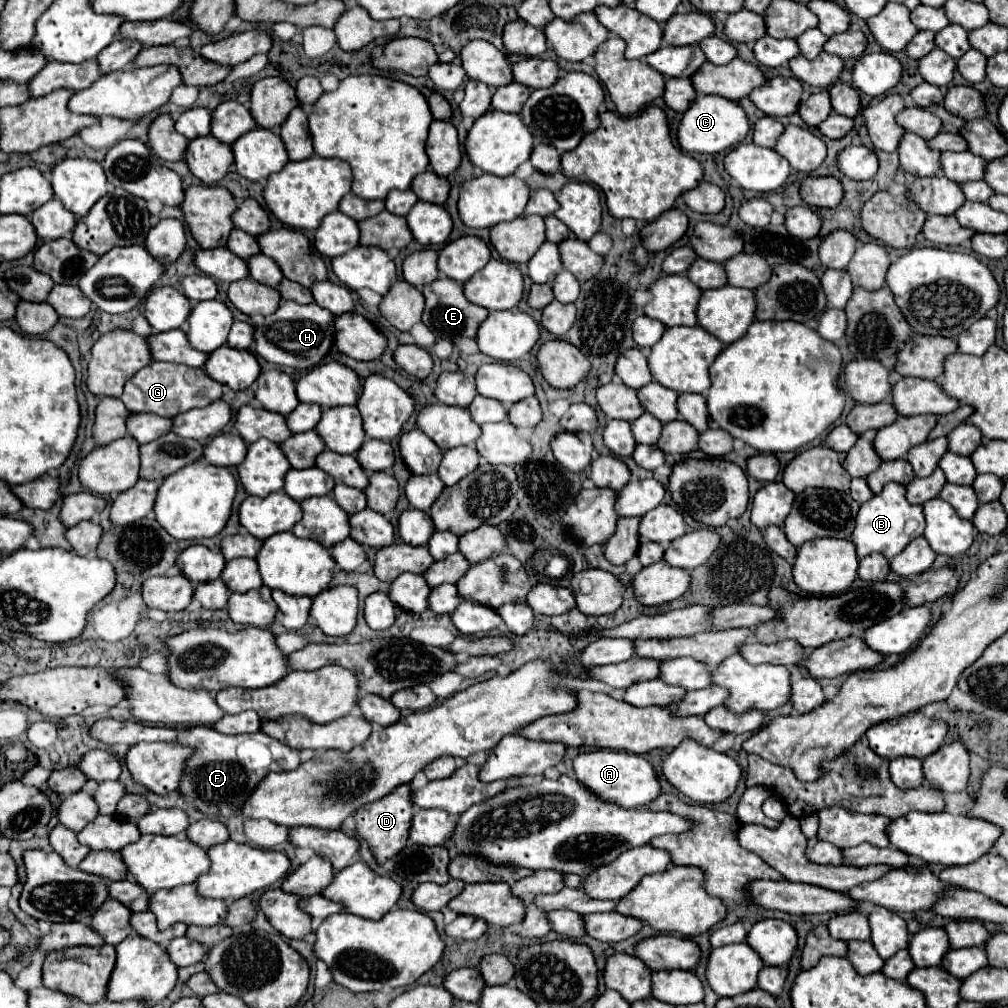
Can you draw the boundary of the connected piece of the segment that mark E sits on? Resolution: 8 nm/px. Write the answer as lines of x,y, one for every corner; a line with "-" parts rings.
439,277
433,283
423,287
423,295
425,295
425,313
423,313
423,323
431,329
431,333
437,339
449,339
455,341
457,337
471,337
475,339
479,325
485,321
485,317
489,315
489,311
485,307
479,307
475,303
471,303
465,293
463,293
463,285
459,281
453,281
449,277

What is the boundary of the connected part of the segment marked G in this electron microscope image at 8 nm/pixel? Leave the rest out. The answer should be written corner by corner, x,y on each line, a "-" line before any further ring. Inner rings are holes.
153,361
151,365
143,367
139,373
135,373
129,379
121,399
127,407
133,407
129,408
133,413
157,413
161,417
173,419
177,413
189,411
193,407
209,405
211,401
221,397
221,391
223,391
223,385
213,381
203,369
193,369
187,365
165,363
165,361

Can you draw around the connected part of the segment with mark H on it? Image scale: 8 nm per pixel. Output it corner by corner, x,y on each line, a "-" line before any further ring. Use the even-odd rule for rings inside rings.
283,301
281,307
265,317
263,325
255,327
255,351
271,363
287,365
295,369
311,369
321,363
335,339
333,315
321,309
317,303
299,305
295,301

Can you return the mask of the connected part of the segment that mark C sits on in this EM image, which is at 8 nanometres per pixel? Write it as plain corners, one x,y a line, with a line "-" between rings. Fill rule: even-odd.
699,95
695,103
685,111
679,125
679,145
687,153
721,153
739,145
749,133
749,119
743,107
735,101
717,95

